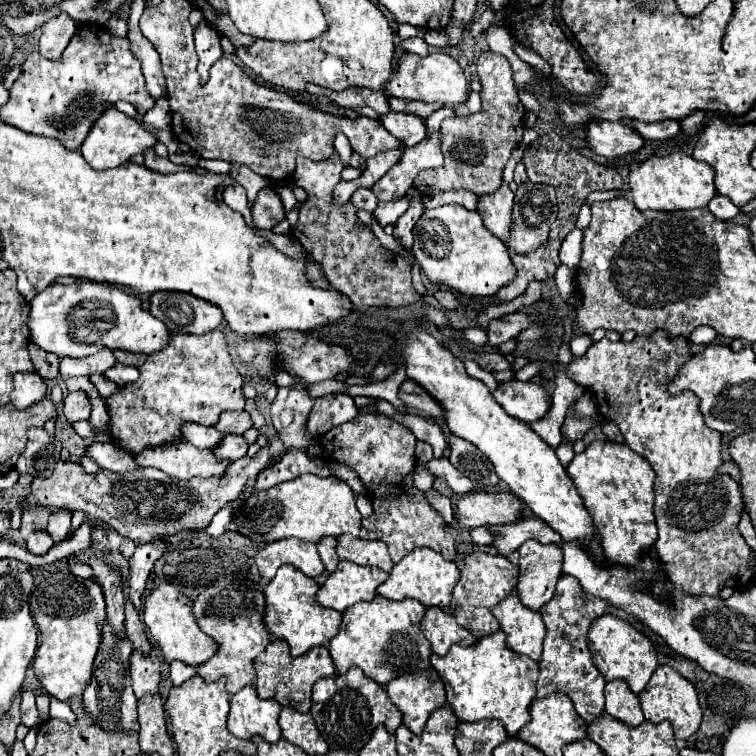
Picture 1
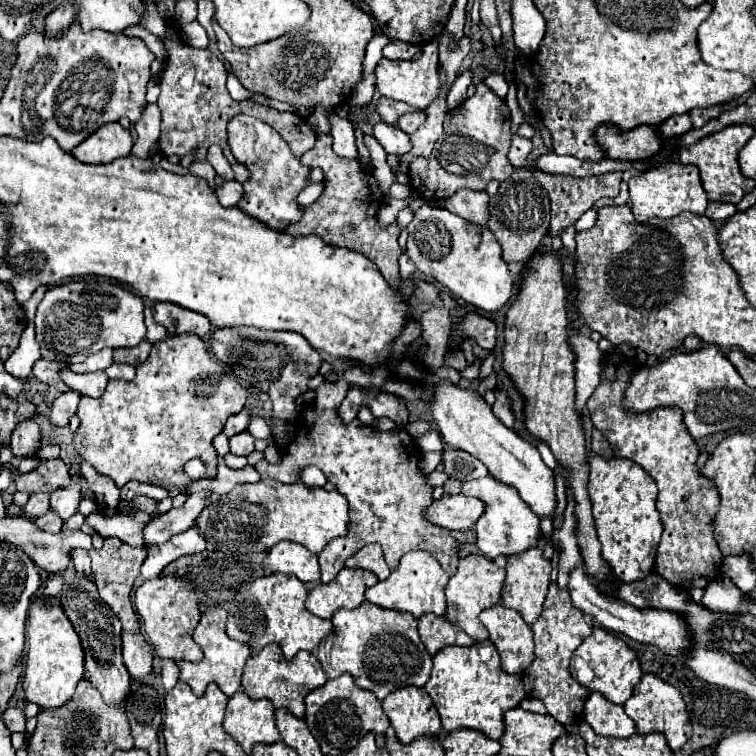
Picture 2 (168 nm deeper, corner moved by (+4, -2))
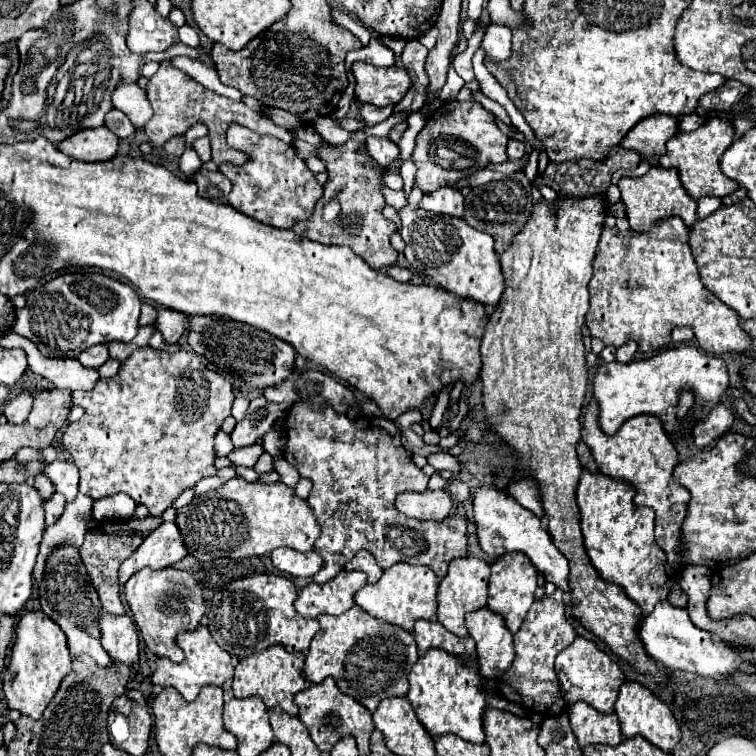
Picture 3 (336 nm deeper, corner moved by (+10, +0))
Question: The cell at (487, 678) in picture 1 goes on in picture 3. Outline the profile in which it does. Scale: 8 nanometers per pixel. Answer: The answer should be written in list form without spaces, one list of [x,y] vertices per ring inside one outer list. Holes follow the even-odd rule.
[[[430,648],[424,656],[418,658],[410,676],[410,690],[408,700],[412,702],[418,720],[428,728],[430,736],[444,736],[456,734],[462,740],[482,744],[484,742],[484,726],[482,716],[488,708],[488,698],[498,696],[496,682],[486,680],[480,676],[480,664],[476,658],[462,662],[460,656],[448,654],[440,648]]]

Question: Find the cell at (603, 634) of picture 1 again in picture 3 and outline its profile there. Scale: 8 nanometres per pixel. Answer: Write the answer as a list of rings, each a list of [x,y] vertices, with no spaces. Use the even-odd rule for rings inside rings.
[[[576,638],[568,648],[564,648],[556,656],[556,674],[568,704],[574,704],[576,700],[584,700],[590,706],[594,706],[598,712],[606,712],[606,714],[614,712],[618,688],[626,682],[622,668],[604,650],[600,650],[592,640],[586,638]]]

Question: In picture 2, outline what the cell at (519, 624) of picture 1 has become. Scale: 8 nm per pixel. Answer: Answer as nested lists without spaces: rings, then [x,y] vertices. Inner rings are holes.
[[[496,604],[480,614],[480,622],[490,632],[490,640],[500,654],[500,666],[506,674],[522,674],[534,660],[534,642],[530,626],[516,610]]]

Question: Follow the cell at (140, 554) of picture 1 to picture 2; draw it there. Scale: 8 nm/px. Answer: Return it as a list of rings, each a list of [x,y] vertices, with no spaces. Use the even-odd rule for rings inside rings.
[[[208,490],[192,492],[182,508],[172,508],[168,514],[154,518],[144,530],[146,544],[152,544],[152,542],[162,544],[168,538],[172,538],[174,534],[188,530],[194,524],[194,520],[198,518],[198,514],[202,512],[202,508],[208,506],[210,496],[212,496],[212,492],[208,492]]]

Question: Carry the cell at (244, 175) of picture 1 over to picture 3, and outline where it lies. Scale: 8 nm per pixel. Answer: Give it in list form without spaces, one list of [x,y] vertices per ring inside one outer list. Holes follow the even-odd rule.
[[[198,138],[194,142],[194,150],[198,152],[198,156],[200,156],[202,162],[208,162],[210,160],[210,140],[208,138]]]

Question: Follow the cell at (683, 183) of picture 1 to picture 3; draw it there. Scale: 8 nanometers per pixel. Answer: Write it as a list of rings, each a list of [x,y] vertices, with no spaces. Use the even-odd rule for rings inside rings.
[[[652,166],[644,176],[640,178],[630,178],[624,176],[618,182],[618,188],[622,192],[622,202],[626,206],[626,216],[630,222],[630,228],[636,232],[648,232],[654,228],[658,220],[670,218],[670,216],[680,216],[688,226],[696,222],[696,200],[688,196],[686,188],[682,186],[680,174],[674,168],[662,168],[662,166]]]

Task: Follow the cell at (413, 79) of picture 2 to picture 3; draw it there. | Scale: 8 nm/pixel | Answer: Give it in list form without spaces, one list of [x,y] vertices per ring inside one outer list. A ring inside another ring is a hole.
[[[366,62],[352,66],[356,78],[356,98],[374,106],[398,104],[412,86],[412,80],[404,68],[376,68]]]

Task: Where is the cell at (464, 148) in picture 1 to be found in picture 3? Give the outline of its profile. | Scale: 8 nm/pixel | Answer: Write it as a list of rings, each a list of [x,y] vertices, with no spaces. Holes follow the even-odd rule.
[[[474,98],[466,102],[444,102],[416,136],[416,148],[412,152],[418,168],[416,186],[426,194],[436,192],[446,184],[458,184],[488,164],[506,162],[506,144],[508,136],[498,128],[496,116],[484,110],[480,102]]]

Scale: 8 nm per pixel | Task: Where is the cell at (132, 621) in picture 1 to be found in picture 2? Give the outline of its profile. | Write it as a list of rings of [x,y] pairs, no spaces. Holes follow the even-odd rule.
[[[104,538],[104,546],[100,550],[90,550],[88,554],[92,558],[92,574],[94,574],[94,582],[98,586],[100,598],[112,608],[112,612],[122,622],[124,630],[138,632],[140,622],[138,622],[138,618],[132,610],[130,590],[132,590],[132,584],[134,584],[136,576],[140,574],[140,566],[146,558],[146,550],[144,548],[132,548],[132,546],[128,546],[126,542],[122,542],[118,538]]]

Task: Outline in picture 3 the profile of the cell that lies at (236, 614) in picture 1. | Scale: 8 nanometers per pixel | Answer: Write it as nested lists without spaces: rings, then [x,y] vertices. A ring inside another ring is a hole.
[[[198,626],[194,632],[180,632],[178,634],[178,646],[184,650],[186,658],[176,664],[168,658],[158,658],[156,660],[156,670],[152,674],[152,682],[160,686],[172,686],[176,688],[186,702],[196,700],[200,690],[204,686],[222,686],[224,682],[230,682],[234,678],[234,664],[232,664],[232,654],[222,650],[216,640],[212,638],[208,626]]]

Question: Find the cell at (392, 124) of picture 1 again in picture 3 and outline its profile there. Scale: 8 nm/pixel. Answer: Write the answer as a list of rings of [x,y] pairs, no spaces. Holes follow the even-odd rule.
[[[370,136],[370,140],[366,140],[366,146],[368,154],[384,168],[390,168],[392,162],[398,158],[398,146],[390,138]]]

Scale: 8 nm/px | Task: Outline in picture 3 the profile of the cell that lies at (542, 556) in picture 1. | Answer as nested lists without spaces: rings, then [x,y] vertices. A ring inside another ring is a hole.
[[[508,552],[506,556],[500,556],[492,564],[492,576],[490,576],[490,590],[488,590],[488,608],[494,612],[500,612],[506,618],[506,624],[512,634],[518,632],[520,624],[524,622],[530,606],[534,604],[534,592],[538,588],[538,572],[534,564],[530,564],[530,558],[522,552]]]

